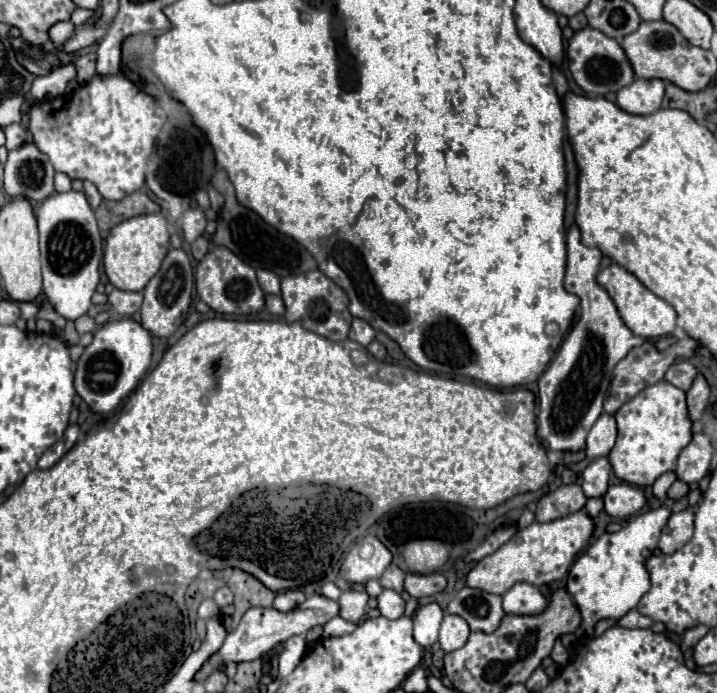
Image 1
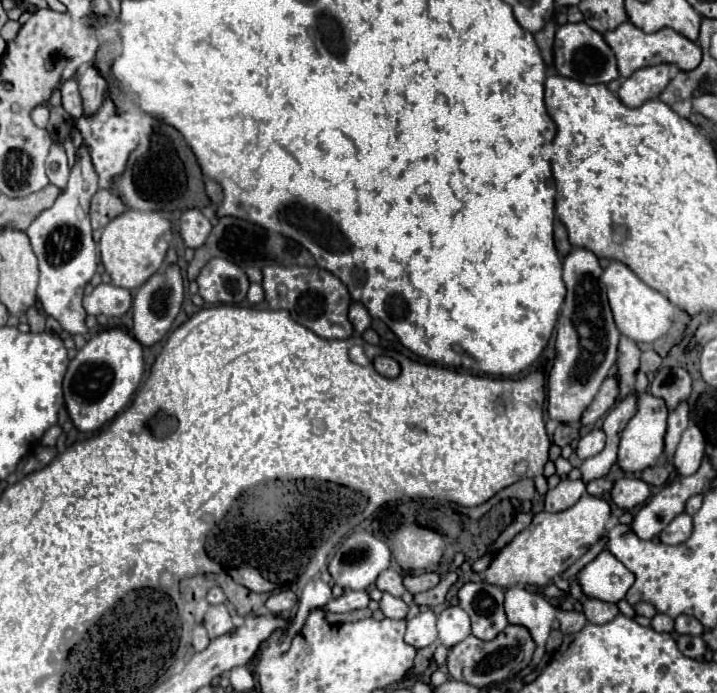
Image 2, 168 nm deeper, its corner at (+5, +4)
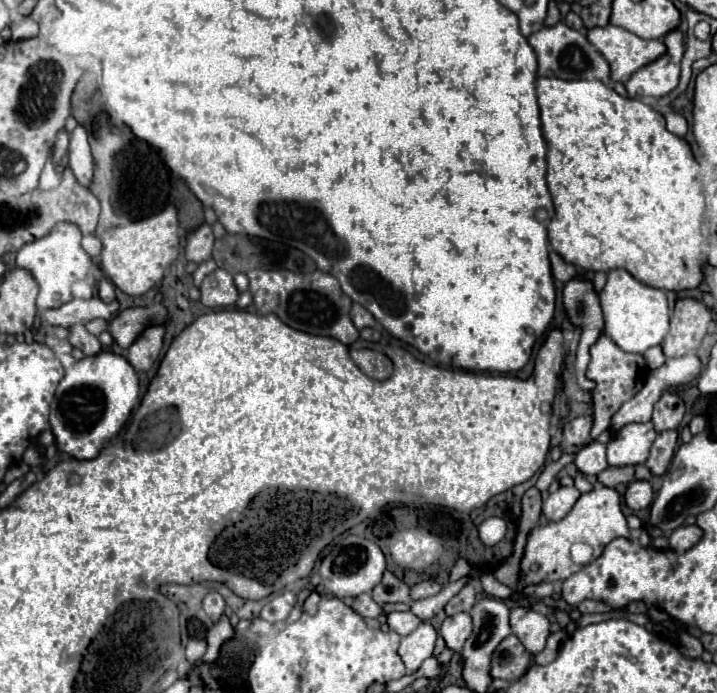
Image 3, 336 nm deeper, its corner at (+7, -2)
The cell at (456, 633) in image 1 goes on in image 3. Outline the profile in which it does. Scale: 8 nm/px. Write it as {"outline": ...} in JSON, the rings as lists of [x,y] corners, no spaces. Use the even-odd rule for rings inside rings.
{"outline":[[[464,612],[448,616],[440,628],[440,636],[444,638],[446,646],[454,652],[462,650],[470,634],[472,634],[472,620],[470,620],[470,614],[464,614]]]}

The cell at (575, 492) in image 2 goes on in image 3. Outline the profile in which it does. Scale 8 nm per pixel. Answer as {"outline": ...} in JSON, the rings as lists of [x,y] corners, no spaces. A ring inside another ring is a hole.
{"outline":[[[560,486],[554,494],[548,496],[548,500],[544,502],[544,516],[546,520],[550,522],[558,522],[562,520],[570,510],[572,506],[576,504],[576,500],[580,498],[580,492],[576,488],[566,488],[566,486]]]}

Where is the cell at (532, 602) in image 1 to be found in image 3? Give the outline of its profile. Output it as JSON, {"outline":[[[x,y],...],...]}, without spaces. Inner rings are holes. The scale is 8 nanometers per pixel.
{"outline":[[[516,606],[510,610],[510,626],[530,654],[544,650],[550,636],[550,622],[544,614],[534,612],[532,608]]]}

